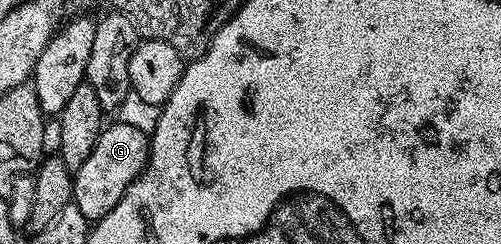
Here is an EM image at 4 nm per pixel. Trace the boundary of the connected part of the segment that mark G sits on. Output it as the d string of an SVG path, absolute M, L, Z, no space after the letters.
M120 121L108 122L104 126L101 137L97 137L97 145L93 145L93 153L81 169L73 172L75 181L75 197L73 202L81 213L85 213L88 221L98 221L105 217L121 201L123 194L133 185L133 181L145 169L149 150L149 135L131 125Z

